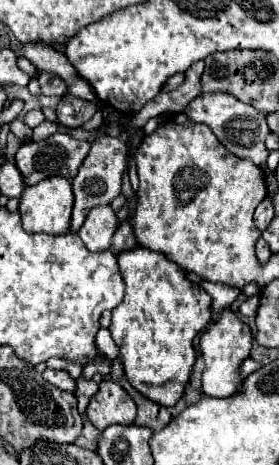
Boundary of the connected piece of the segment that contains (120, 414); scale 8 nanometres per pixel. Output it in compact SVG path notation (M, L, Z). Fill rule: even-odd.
M102 380L100 390L92 396L86 414L102 432L110 424L132 424L136 416L136 404L120 384L114 380Z

